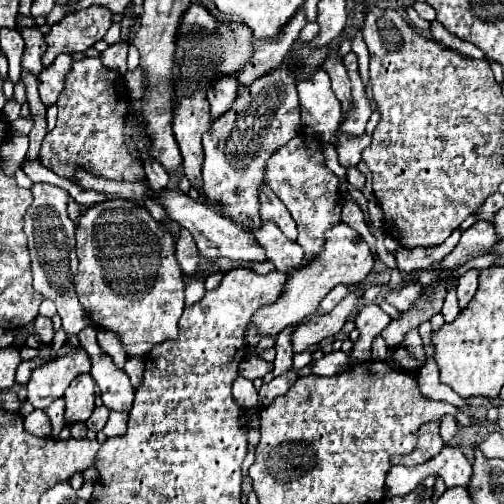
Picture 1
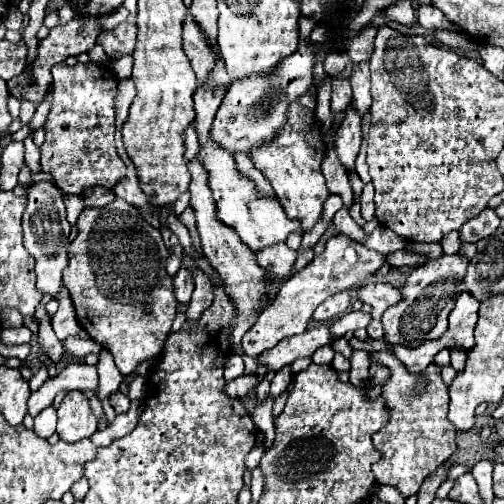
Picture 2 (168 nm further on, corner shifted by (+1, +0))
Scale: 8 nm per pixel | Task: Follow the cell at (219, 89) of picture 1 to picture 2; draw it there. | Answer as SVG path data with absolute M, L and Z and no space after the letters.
M190 14L184 18L182 28L184 28L184 32L182 32L184 52L192 64L192 70L196 72L198 82L204 82L210 76L210 70L214 68L216 52L208 46L204 34L200 32L200 28L196 26L196 22Z

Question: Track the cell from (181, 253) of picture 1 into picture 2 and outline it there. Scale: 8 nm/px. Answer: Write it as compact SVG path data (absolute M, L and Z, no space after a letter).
M184 266L178 270L176 278L174 278L174 296L178 300L178 304L186 306L190 302L190 296L192 296L192 290L194 290L194 282L192 282L192 274L190 270L186 270Z

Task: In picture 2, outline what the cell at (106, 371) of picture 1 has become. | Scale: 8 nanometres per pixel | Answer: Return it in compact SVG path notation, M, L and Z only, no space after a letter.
M114 392L114 394L110 396L110 404L114 406L116 414L122 414L122 412L128 412L130 400L128 400L128 396L126 396L126 394L122 394L122 392Z

